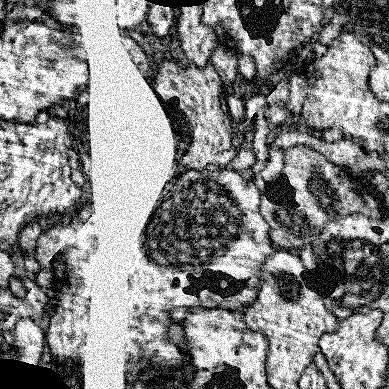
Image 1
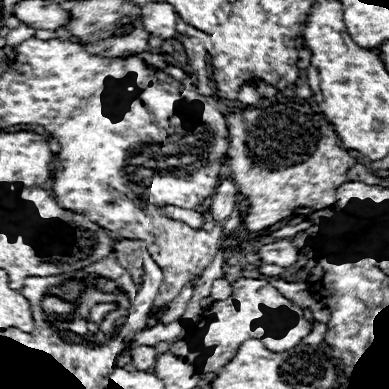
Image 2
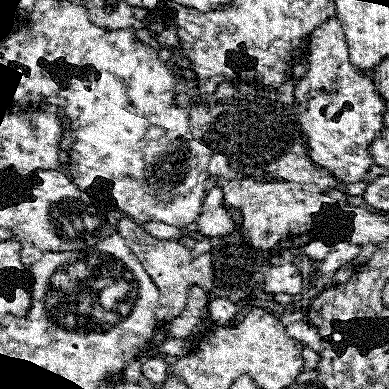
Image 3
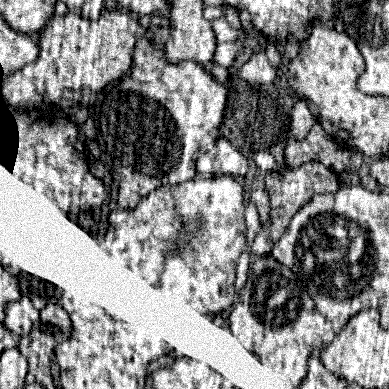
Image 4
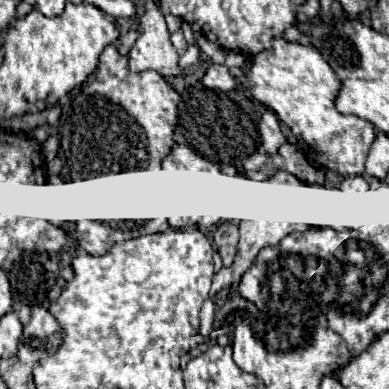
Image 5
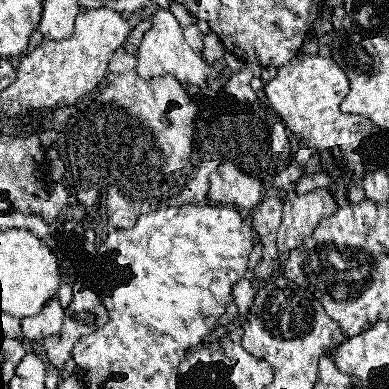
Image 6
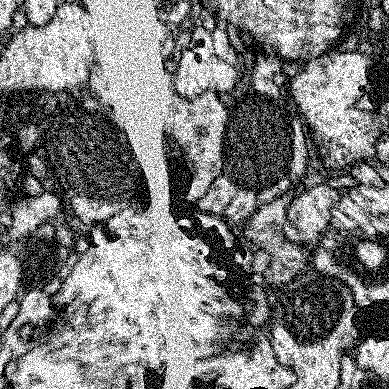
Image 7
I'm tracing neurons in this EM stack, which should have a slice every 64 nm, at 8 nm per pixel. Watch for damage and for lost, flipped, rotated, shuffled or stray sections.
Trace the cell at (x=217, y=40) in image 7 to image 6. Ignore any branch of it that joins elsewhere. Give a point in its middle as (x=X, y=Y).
(x=194, y=37)

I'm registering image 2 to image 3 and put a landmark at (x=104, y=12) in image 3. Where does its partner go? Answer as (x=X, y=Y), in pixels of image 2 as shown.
(x=111, y=42)

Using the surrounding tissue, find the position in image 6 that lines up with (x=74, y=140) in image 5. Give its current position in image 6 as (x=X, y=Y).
(x=83, y=144)

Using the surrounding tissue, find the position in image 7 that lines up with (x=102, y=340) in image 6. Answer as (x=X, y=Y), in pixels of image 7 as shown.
(x=33, y=357)

